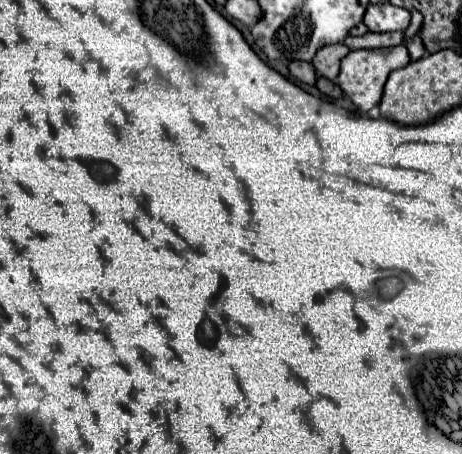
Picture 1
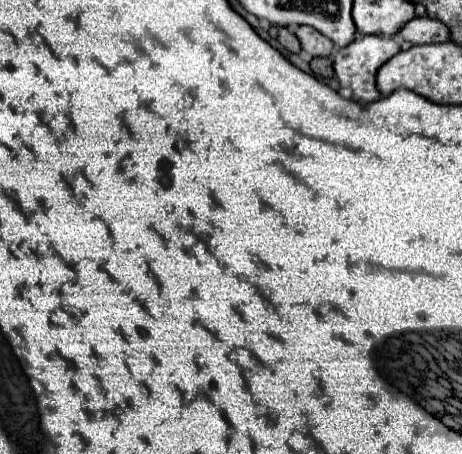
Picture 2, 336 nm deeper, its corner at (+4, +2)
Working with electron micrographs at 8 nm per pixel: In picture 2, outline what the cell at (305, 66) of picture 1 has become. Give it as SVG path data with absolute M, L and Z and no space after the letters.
M271 26L271 28L269 28L269 34L271 34L271 38L275 38L283 48L287 48L289 52L299 52L299 50L301 50L297 36L295 36L293 32L289 32L287 28L283 28L283 26Z

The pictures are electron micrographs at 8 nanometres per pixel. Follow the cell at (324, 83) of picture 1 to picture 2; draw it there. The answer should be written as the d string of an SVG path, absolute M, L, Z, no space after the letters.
M313 58L311 70L321 78L331 78L333 76L333 60L331 58Z

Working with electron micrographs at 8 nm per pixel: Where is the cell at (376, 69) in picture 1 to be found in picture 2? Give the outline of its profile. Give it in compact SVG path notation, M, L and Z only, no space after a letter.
M359 36L349 46L337 50L333 58L333 68L339 81L339 94L358 102L375 102L377 98L381 98L375 84L375 74L387 60L391 60L399 52L399 44L389 36Z

